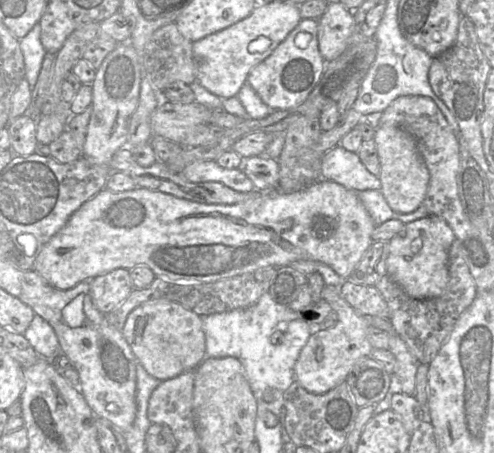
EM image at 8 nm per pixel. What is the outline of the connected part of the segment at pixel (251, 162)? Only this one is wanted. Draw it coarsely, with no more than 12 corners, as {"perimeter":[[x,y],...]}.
{"perimeter":[[244,159],[241,169],[258,191],[273,191],[279,181],[277,159]]}

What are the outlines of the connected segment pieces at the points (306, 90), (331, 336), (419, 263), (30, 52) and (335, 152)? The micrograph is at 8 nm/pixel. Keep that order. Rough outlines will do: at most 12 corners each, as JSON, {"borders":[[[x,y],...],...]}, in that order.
{"borders":[[[302,19],[246,81],[272,110],[302,104],[326,62]],[[321,292],[337,324],[310,335],[295,380],[323,394],[373,350],[369,318],[341,296]],[[436,216],[389,241],[387,274],[411,298],[441,296],[455,239]],[[39,22],[19,39],[25,79],[33,88],[46,50]],[[357,153],[323,155],[321,177],[355,192],[381,189]]]}

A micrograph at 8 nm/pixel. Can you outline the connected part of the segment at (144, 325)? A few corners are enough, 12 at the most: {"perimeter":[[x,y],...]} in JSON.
{"perimeter":[[146,302],[121,331],[160,381],[206,358],[201,316]]}

